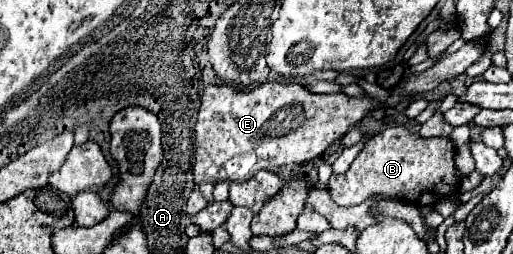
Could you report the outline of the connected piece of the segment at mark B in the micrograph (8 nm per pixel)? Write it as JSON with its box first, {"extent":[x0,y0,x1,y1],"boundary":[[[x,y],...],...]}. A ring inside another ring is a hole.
{"extent":[328,125,464,207],"boundary":[[[406,125],[386,127],[364,143],[346,175],[332,175],[328,183],[332,199],[340,205],[360,205],[362,201],[380,195],[382,199],[398,199],[418,207],[434,205],[438,199],[456,193],[464,179],[454,163],[456,147],[448,141],[448,137],[418,137],[418,133],[412,133]]]}

